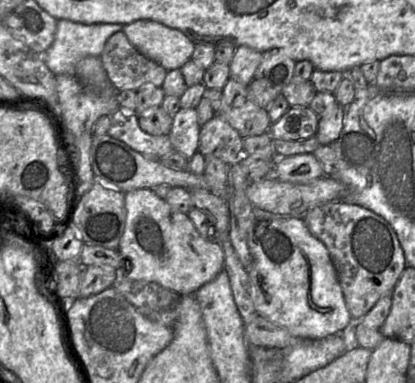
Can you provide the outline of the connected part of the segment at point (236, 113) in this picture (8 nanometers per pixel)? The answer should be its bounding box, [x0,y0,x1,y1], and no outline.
[219,78,271,139]

